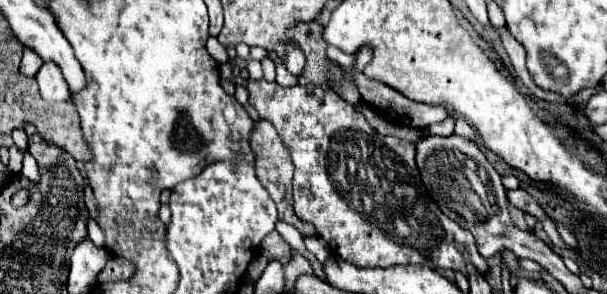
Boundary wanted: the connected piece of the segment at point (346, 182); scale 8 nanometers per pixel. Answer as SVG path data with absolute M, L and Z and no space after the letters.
M249 80L247 84L247 90L249 90L249 104L259 112L259 116L263 120L269 120L281 142L285 144L289 156L291 156L291 162L295 166L295 174L293 174L293 208L295 208L295 214L299 216L299 220L303 222L309 222L315 226L317 230L317 236L321 236L329 246L331 246L331 252L335 258L341 258L357 268L375 268L375 266L381 266L381 268L389 268L389 266L397 266L397 264L427 264L429 268L435 268L435 270L461 270L463 274L467 272L465 268L465 260L463 260L463 246L469 248L469 254L471 254L471 262L479 268L481 274L487 272L487 262L485 258L477 252L475 248L475 242L473 242L473 236L471 232L467 232L465 228L461 228L455 220L451 220L449 216L445 216L439 206L431 200L431 196L427 194L423 182L421 182L421 176L419 176L419 170L415 166L415 144L407 142L407 140L401 140L401 138L395 138L395 136L383 136L379 134L377 130L373 130L365 116L359 114L355 108L351 108L349 102L345 102L339 94L335 94L333 90L331 92L323 92L321 88L303 88L303 86L291 86L291 88L283 88L279 86L277 82L267 82L267 80L261 80L261 82L255 82L255 80Z

